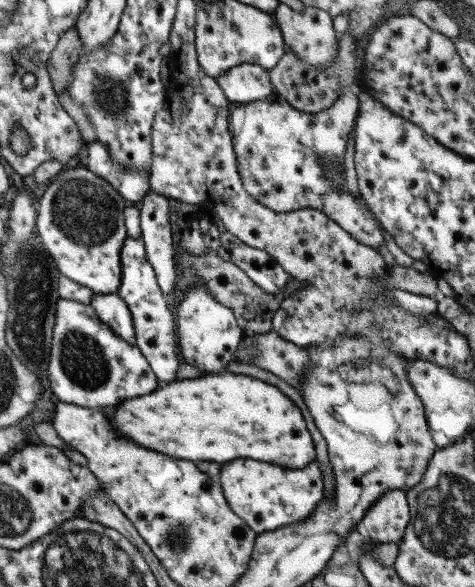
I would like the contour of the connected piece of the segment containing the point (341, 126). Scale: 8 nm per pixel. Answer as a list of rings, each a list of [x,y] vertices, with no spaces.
[[[342,86],[336,92],[336,100],[332,106],[321,110],[320,113],[304,113],[292,108],[273,89],[268,97],[239,104],[229,102],[228,106],[228,131],[232,139],[232,149],[236,155],[236,169],[240,175],[241,186],[247,195],[255,199],[261,206],[276,213],[294,212],[300,209],[318,210],[322,215],[330,218],[340,229],[348,233],[356,242],[372,249],[377,249],[384,244],[384,234],[379,221],[365,206],[362,199],[356,200],[346,191],[346,186],[337,190],[326,177],[324,169],[318,162],[322,158],[324,162],[338,162],[344,168],[344,150],[348,132],[352,128],[354,117],[358,108],[357,90]]]

